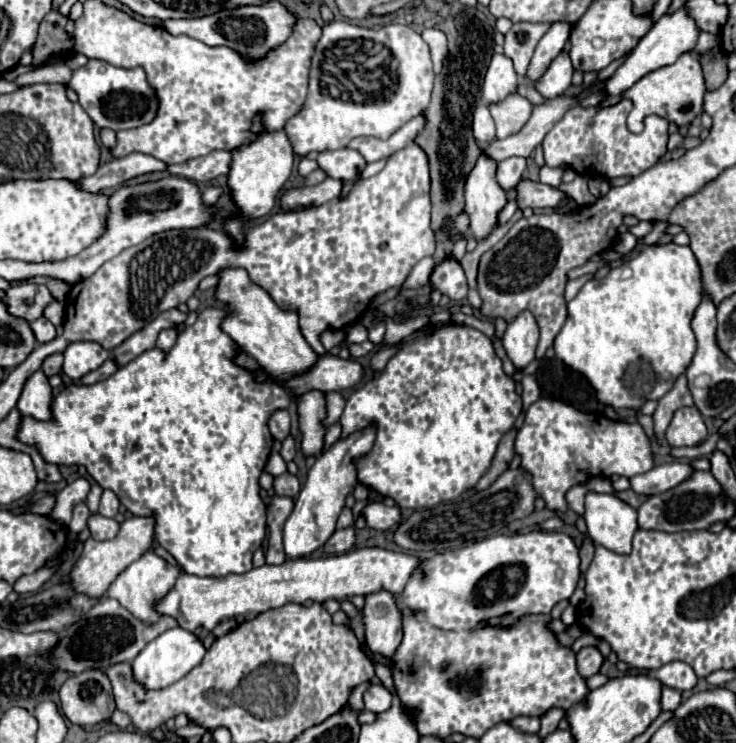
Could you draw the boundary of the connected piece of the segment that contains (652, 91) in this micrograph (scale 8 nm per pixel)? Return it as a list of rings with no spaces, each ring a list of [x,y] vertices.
[[[684,52],[674,64],[662,66],[654,72],[648,72],[632,88],[628,88],[624,92],[623,96],[634,102],[634,108],[628,114],[630,132],[640,134],[642,132],[642,120],[648,114],[664,116],[664,118],[668,118],[670,122],[674,122],[678,126],[684,126],[684,124],[692,122],[698,114],[702,114],[704,92],[706,92],[706,86],[704,86],[704,74],[702,74],[700,60],[692,52]]]

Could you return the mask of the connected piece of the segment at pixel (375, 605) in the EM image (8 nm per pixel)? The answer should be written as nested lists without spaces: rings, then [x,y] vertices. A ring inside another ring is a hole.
[[[388,590],[368,594],[362,620],[366,626],[368,648],[374,654],[392,658],[402,642],[402,616],[394,596]]]

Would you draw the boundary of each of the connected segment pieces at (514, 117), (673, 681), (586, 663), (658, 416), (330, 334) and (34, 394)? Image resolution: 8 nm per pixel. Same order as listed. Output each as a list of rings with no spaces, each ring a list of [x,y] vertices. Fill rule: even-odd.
[[[510,94],[500,102],[488,104],[488,110],[496,122],[498,138],[506,138],[510,134],[516,134],[526,124],[532,112],[532,104],[520,94]]]
[[[668,662],[654,672],[654,678],[660,680],[664,686],[674,690],[692,690],[696,686],[696,674],[688,664],[682,662]]]
[[[588,646],[588,648],[582,648],[578,654],[576,654],[576,664],[578,664],[578,672],[580,676],[588,678],[588,676],[594,676],[600,666],[602,666],[602,654],[598,652],[598,648],[594,646]]]
[[[680,376],[674,382],[674,388],[662,400],[658,400],[658,408],[652,416],[654,418],[654,434],[656,434],[656,440],[660,446],[666,446],[664,432],[666,432],[674,412],[684,406],[692,406],[692,396],[690,396],[690,390],[686,388],[686,376]]]
[[[328,328],[320,334],[320,342],[326,350],[332,350],[336,344],[342,342],[342,338],[344,338],[344,332],[342,330],[332,330],[332,328]]]
[[[38,370],[24,384],[24,390],[18,400],[18,410],[24,416],[32,416],[34,420],[52,420],[50,406],[52,406],[52,388],[44,372]]]

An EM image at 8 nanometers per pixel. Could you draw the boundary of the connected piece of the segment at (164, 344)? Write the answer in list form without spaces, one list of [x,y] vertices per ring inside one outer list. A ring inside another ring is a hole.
[[[176,328],[162,330],[162,332],[160,332],[160,336],[158,336],[158,340],[156,340],[156,346],[158,346],[158,348],[162,348],[162,350],[170,350],[170,348],[174,346],[176,338],[178,338],[178,330],[176,330]]]

